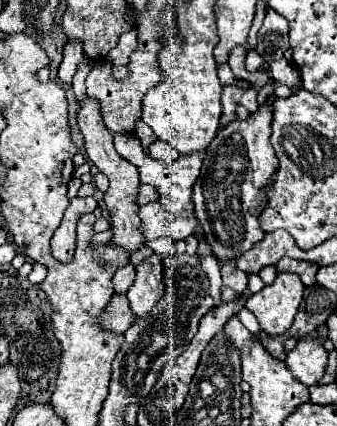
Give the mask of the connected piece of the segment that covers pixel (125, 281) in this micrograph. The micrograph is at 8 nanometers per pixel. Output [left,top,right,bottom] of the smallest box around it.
[113,264,135,292]

